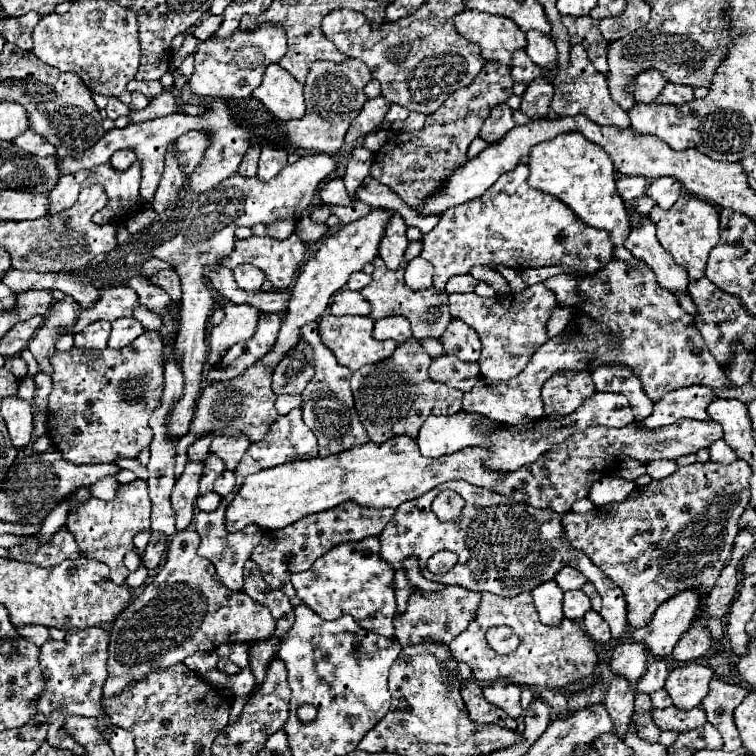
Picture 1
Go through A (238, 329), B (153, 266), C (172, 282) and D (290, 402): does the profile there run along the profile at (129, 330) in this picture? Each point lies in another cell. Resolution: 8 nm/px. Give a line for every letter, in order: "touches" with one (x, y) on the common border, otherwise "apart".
A: apart
B: apart
C: apart
D: apart

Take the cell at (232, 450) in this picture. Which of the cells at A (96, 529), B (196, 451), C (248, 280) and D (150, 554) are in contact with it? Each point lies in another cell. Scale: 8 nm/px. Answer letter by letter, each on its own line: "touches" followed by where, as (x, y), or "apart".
A: apart
B: touches (209, 445)
C: apart
D: apart

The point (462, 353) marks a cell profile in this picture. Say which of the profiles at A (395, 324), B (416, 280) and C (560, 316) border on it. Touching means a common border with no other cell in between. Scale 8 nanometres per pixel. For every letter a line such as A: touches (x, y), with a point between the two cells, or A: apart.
A: apart
B: apart
C: apart

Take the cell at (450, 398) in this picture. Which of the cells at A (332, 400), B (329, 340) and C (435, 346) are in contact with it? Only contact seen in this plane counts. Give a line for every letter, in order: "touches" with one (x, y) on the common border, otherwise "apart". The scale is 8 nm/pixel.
A: touches (364, 427)
B: touches (377, 362)
C: touches (425, 349)

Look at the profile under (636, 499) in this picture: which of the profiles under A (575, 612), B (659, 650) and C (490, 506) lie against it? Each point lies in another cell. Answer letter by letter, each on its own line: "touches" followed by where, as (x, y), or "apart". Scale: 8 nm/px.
A: apart
B: touches (663, 603)
C: touches (609, 578)

